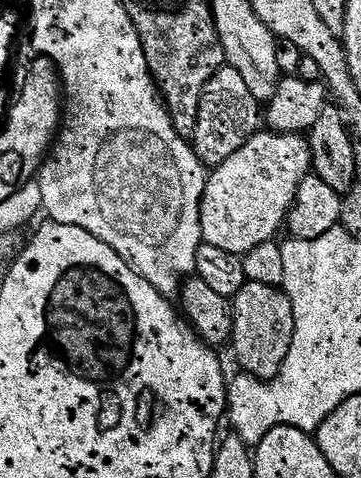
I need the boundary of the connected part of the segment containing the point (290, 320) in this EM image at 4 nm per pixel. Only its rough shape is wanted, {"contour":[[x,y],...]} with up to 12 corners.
{"contour":[[246,281],[232,347],[252,378],[277,379],[295,331],[292,300]]}

